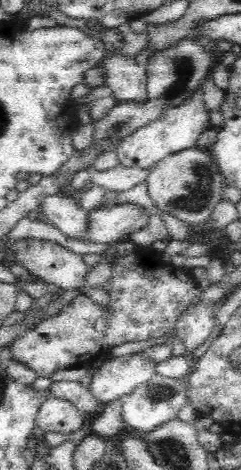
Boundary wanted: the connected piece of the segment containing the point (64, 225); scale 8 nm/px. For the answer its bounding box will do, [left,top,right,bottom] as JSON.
[38,194,89,242]

